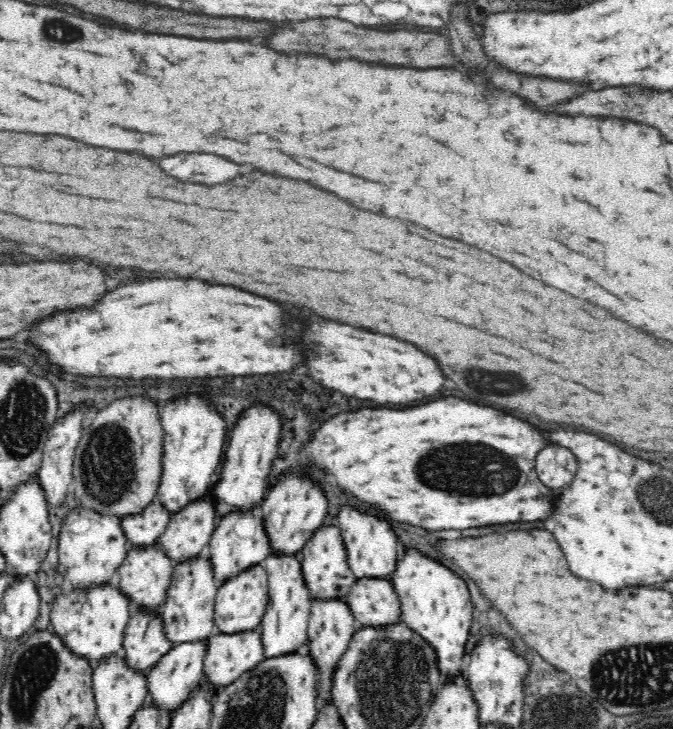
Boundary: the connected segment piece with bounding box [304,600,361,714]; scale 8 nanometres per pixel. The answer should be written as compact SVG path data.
M344 600L338 601L313 601L310 609L308 641L305 654L308 654L313 662L315 682L313 688L316 689L315 708L317 713L326 710L333 700L332 691L335 688L336 670L339 669L340 661L350 648L352 638L361 625L354 620L352 611Z

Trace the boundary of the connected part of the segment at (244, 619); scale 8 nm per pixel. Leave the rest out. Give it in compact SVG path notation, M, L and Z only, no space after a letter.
M264 565L240 573L227 584L217 587L215 600L215 624L222 634L234 637L235 634L256 632L262 624L269 603L269 576Z

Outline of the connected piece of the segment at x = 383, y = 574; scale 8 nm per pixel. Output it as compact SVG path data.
M344 506L338 513L338 528L340 538L344 543L345 553L349 569L356 580L380 579L390 580L391 576L398 570L399 561L396 559L398 552L398 538L390 530L390 526L374 516L360 514L348 506Z

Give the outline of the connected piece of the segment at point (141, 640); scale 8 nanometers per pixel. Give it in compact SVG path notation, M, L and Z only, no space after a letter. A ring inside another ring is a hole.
M135 611L129 617L121 657L134 674L150 673L158 661L174 649L164 637L159 615Z

